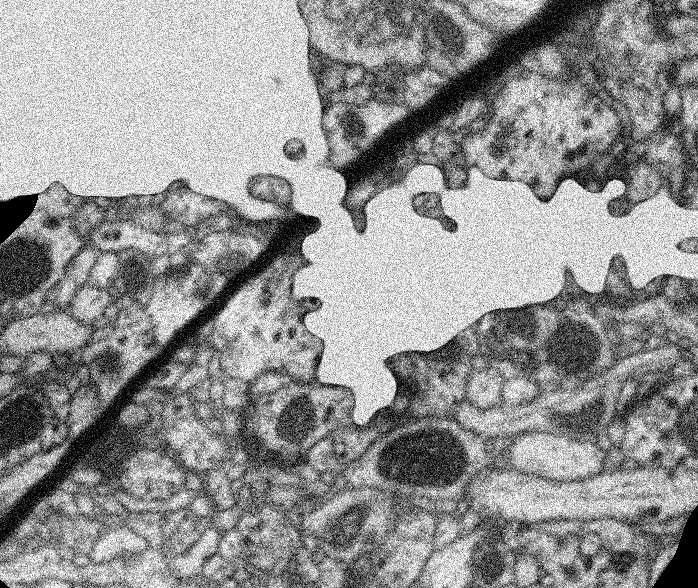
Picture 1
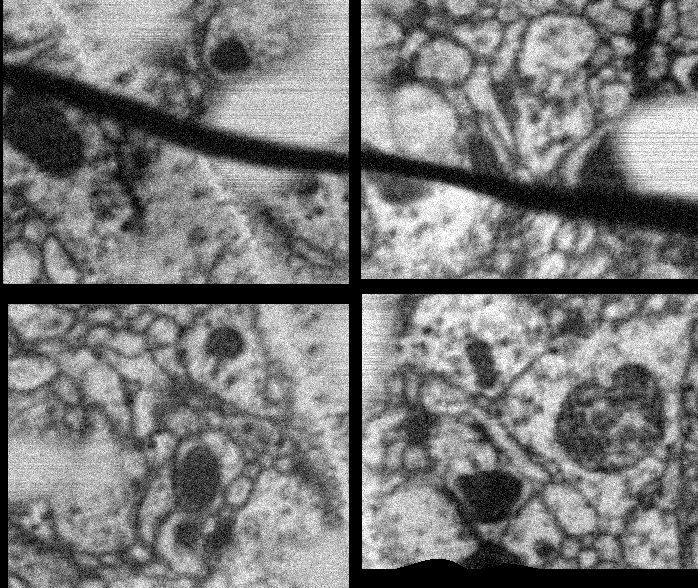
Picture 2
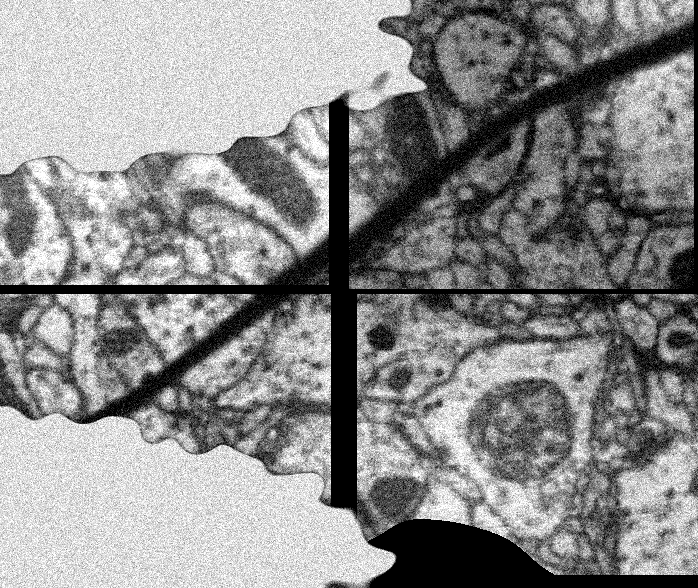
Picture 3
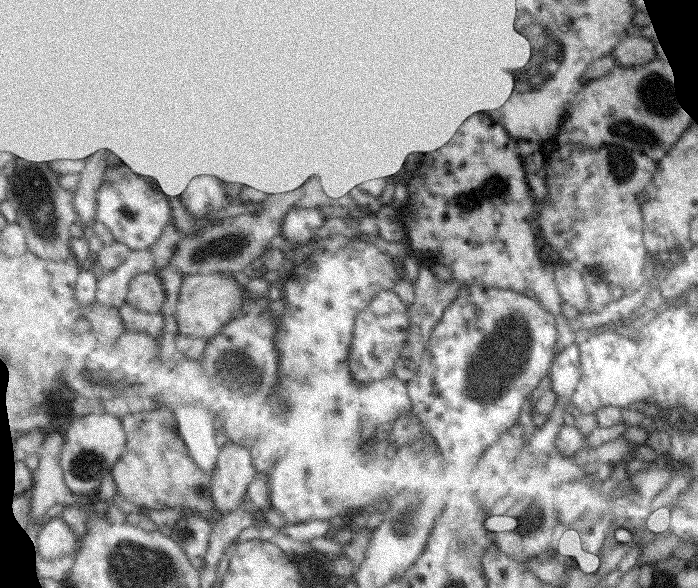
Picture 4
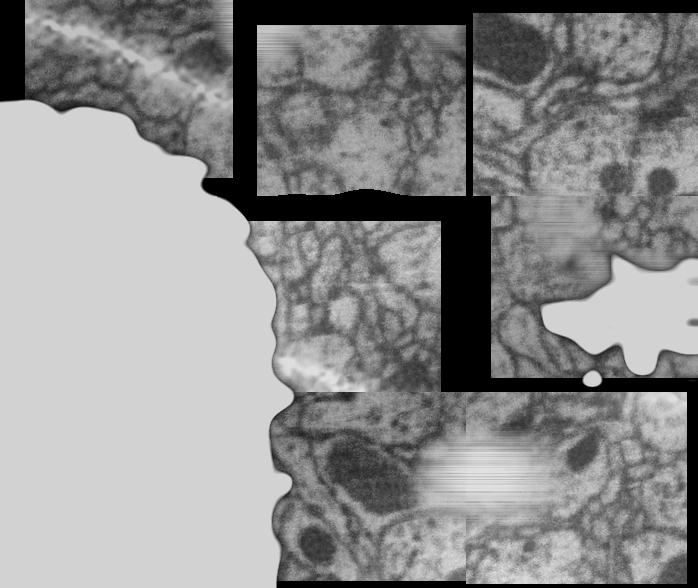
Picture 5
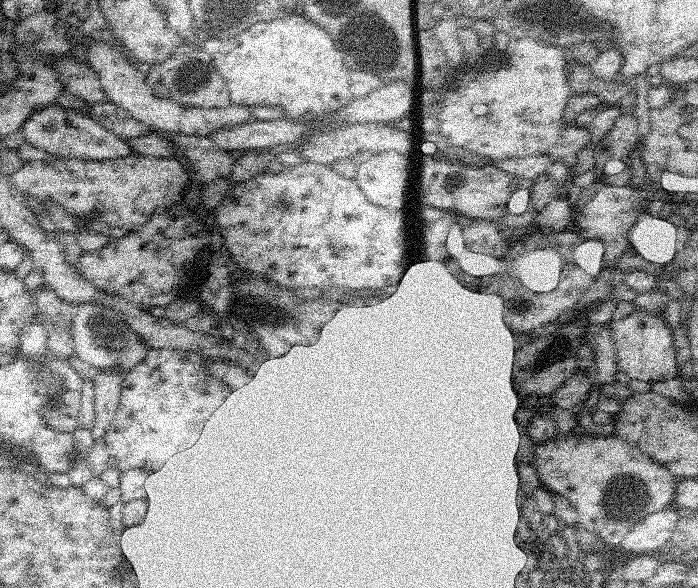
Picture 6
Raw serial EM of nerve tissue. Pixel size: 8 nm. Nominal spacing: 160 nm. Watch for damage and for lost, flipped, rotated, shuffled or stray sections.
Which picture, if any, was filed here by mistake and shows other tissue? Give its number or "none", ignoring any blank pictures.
1

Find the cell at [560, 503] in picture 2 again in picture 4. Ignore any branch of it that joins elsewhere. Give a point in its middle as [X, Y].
[632, 50]

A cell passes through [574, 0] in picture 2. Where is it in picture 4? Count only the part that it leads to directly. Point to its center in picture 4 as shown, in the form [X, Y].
[45, 210]

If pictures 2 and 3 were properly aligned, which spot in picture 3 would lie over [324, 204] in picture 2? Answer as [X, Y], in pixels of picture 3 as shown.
[244, 240]

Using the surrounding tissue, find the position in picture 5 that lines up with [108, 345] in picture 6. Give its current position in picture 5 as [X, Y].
[365, 498]

